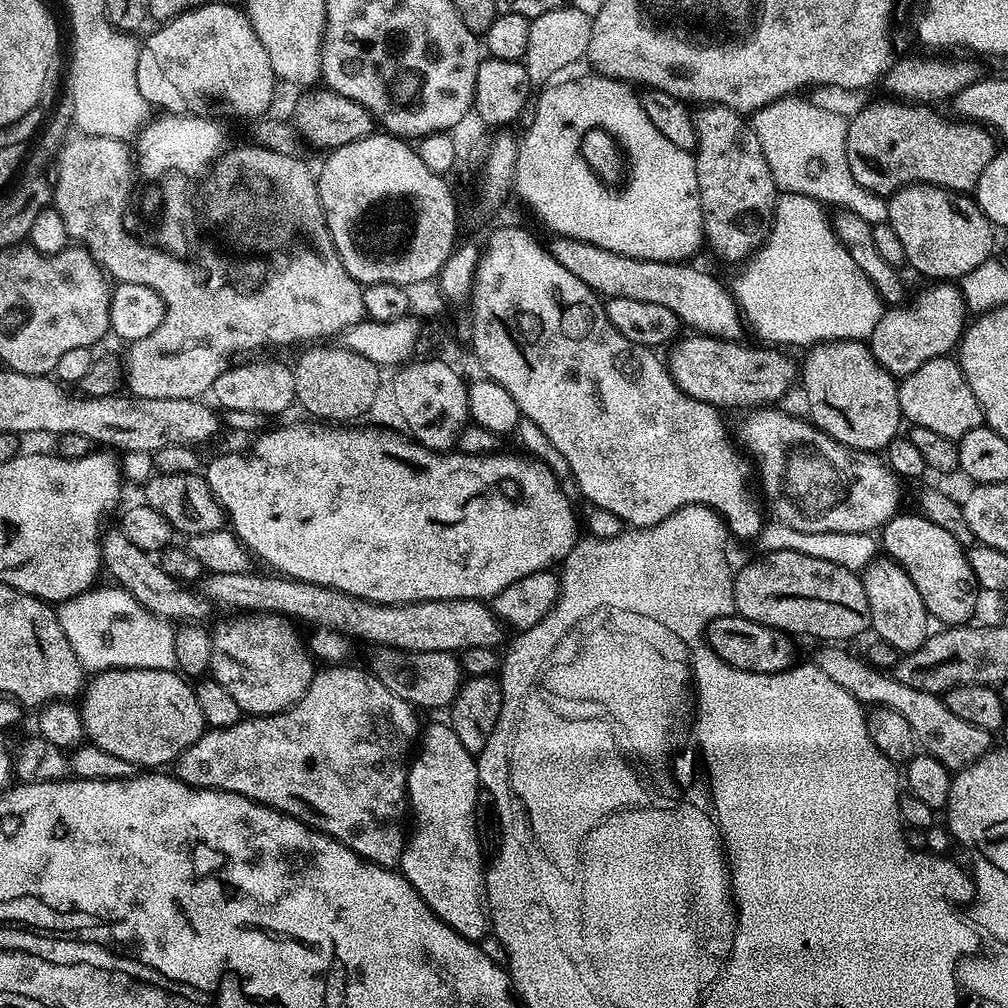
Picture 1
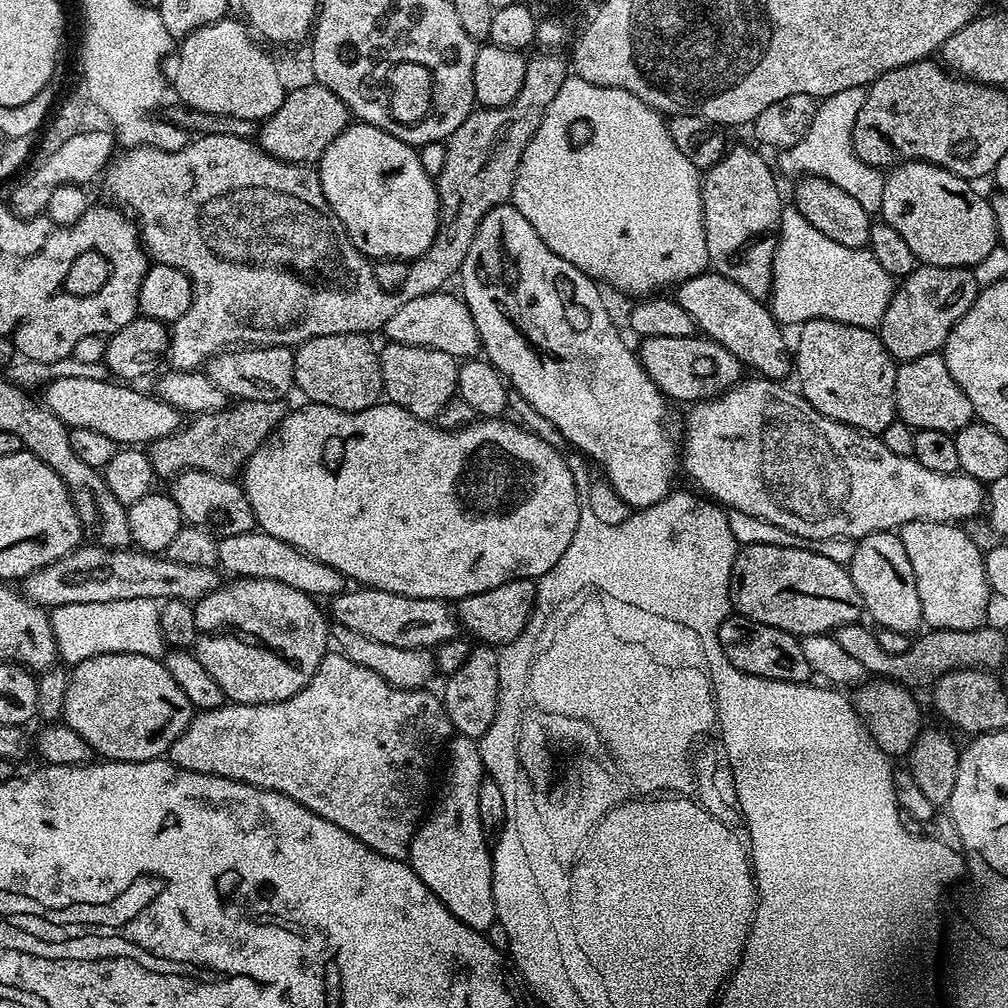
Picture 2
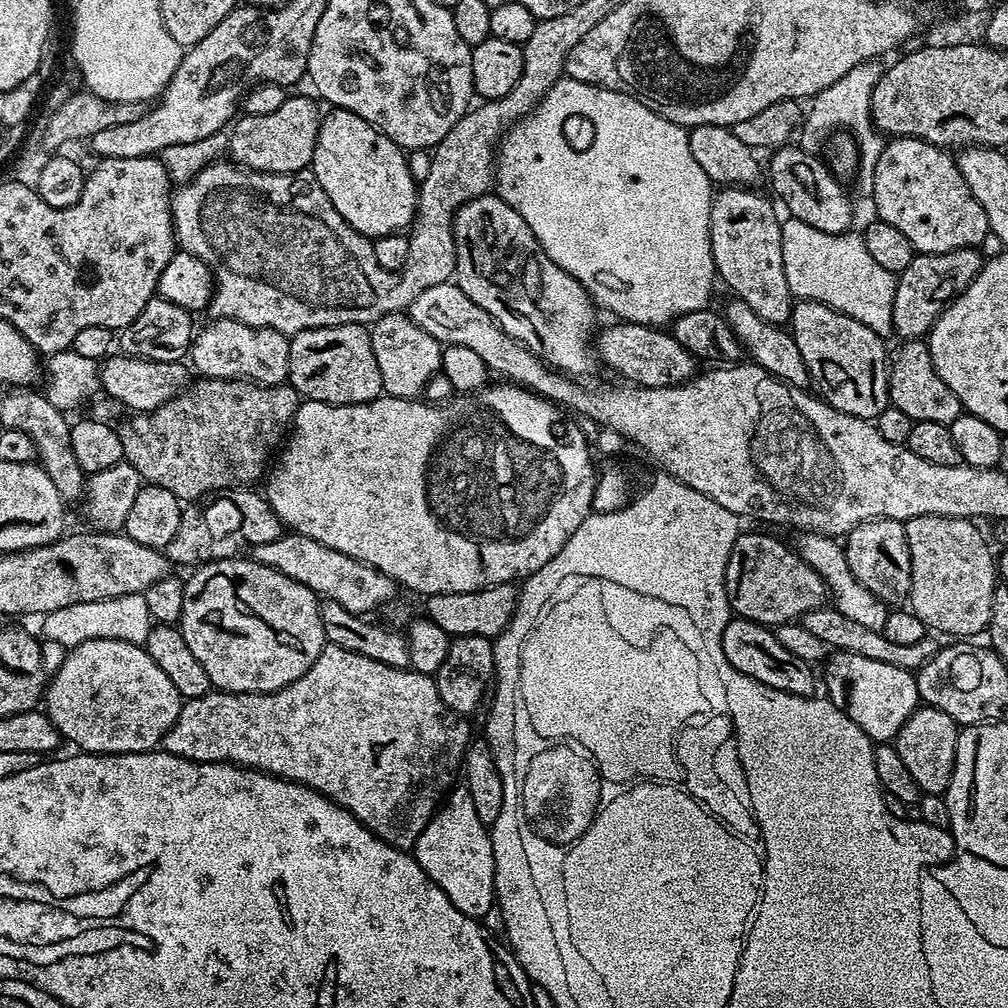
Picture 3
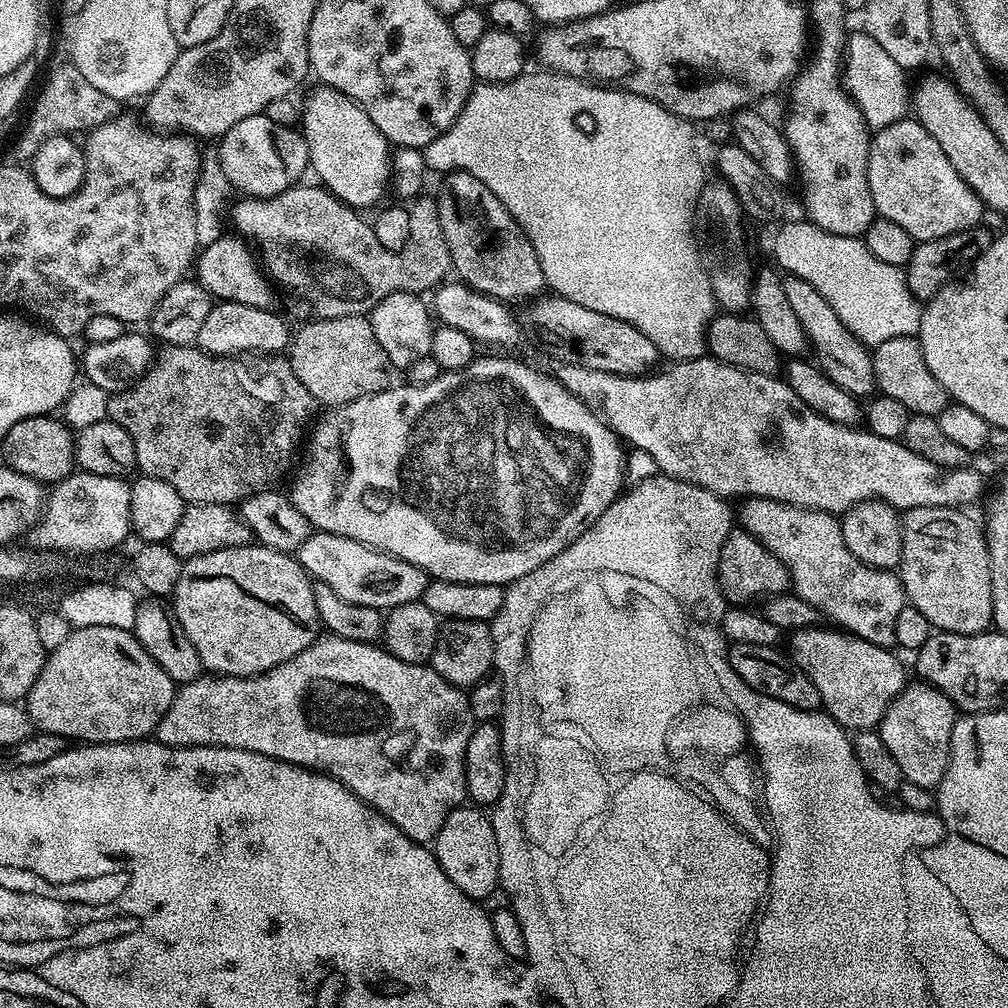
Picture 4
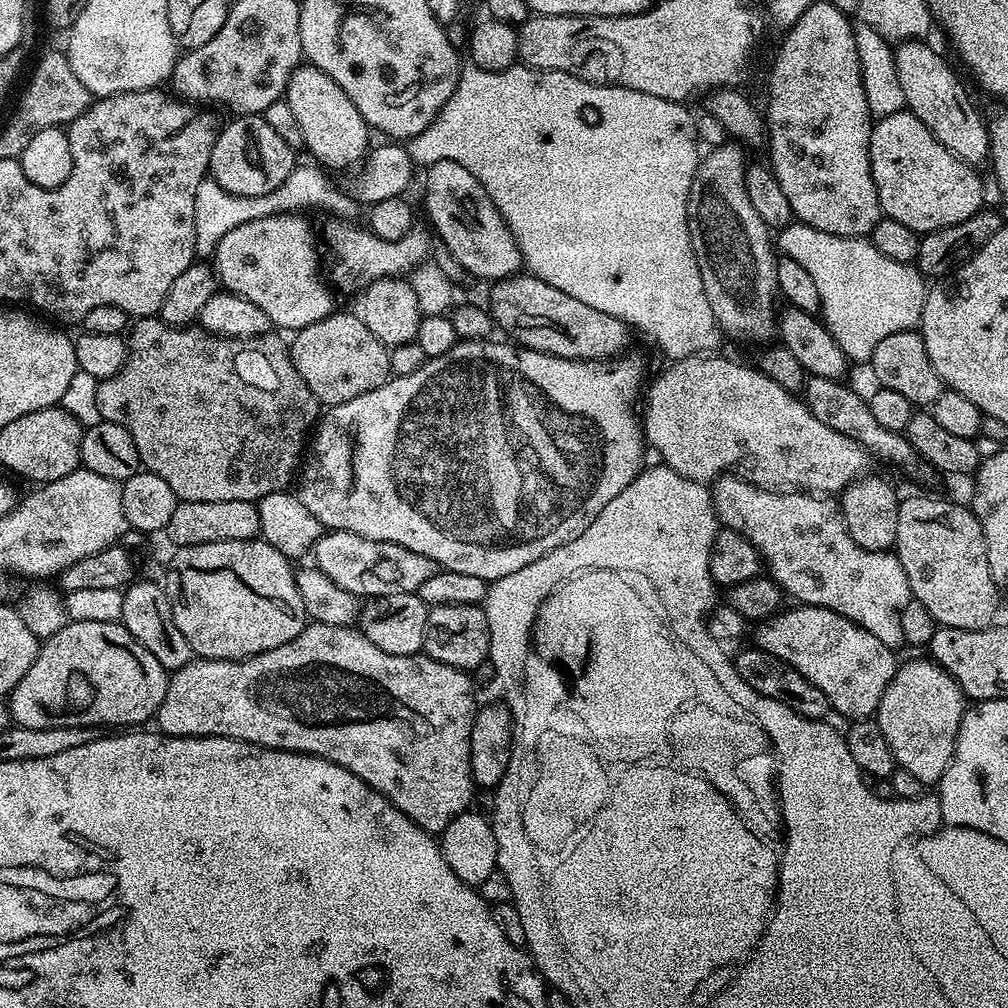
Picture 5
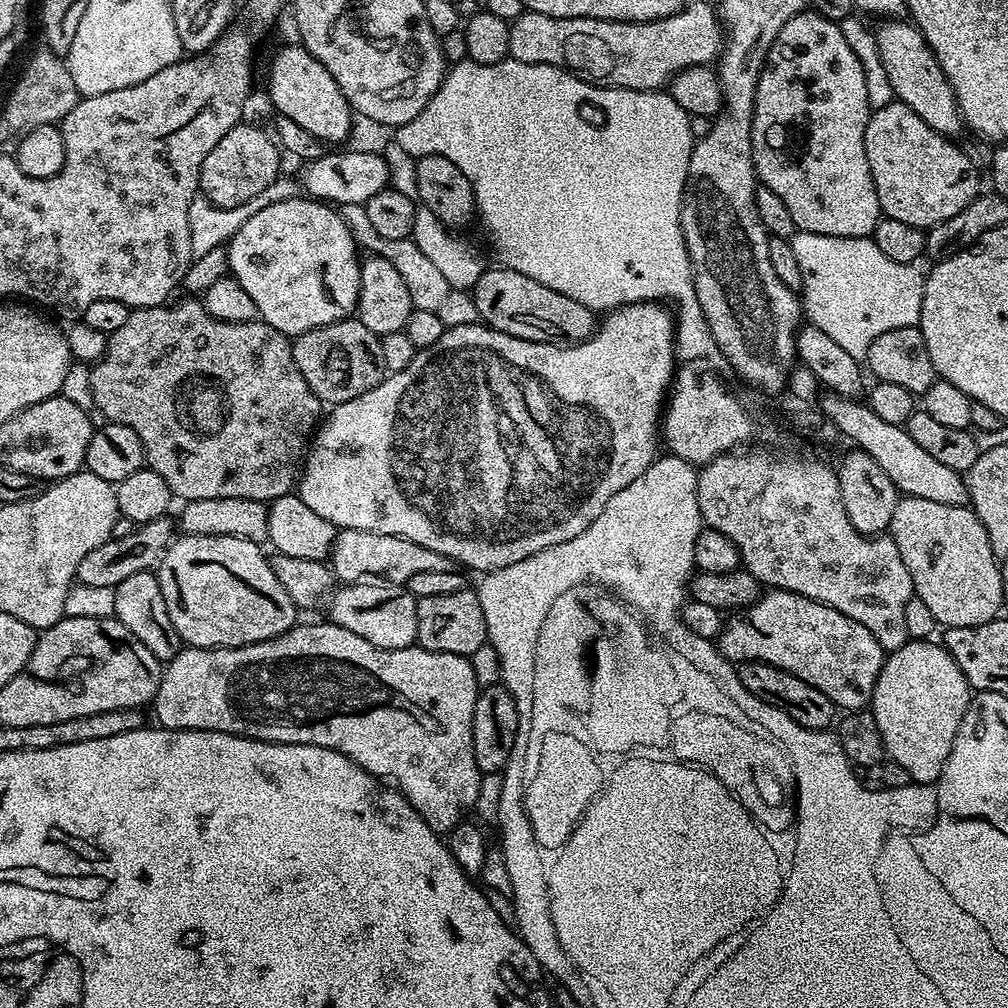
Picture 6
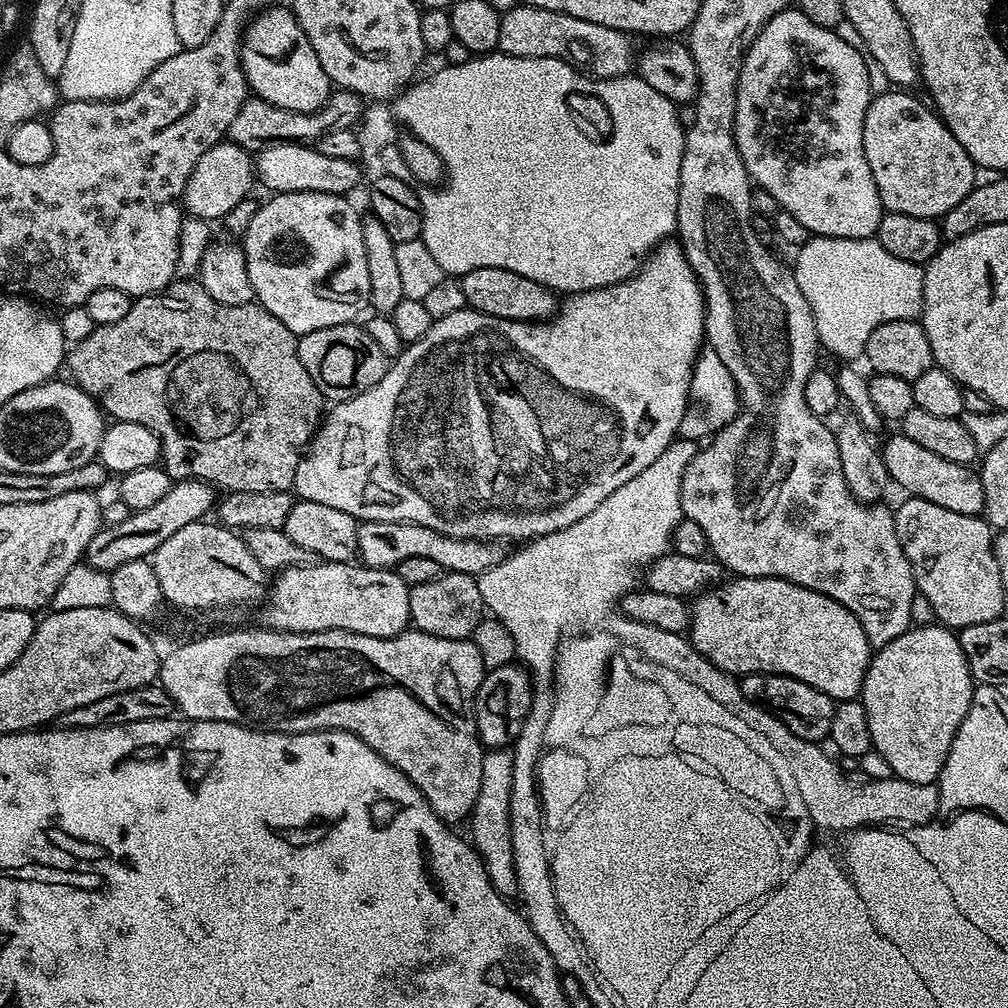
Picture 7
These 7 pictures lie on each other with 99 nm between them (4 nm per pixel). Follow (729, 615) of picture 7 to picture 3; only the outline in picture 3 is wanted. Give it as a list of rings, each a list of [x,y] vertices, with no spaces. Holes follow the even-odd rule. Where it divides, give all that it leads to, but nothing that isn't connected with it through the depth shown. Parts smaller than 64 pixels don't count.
[[[833,651],[823,661],[822,688],[850,722],[854,722],[873,742],[892,742],[902,726],[921,703],[916,677],[902,666],[890,666],[890,662],[876,662],[874,658],[862,658],[862,654]]]

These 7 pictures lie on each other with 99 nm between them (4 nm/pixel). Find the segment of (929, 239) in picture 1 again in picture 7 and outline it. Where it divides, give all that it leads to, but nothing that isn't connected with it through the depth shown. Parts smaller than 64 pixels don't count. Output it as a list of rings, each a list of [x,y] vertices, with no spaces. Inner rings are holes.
[[[889,90],[873,95],[862,126],[862,150],[866,154],[866,162],[870,162],[870,174],[874,174],[874,186],[878,186],[878,198],[885,212],[936,220],[954,210],[954,206],[958,206],[958,202],[962,202],[962,198],[976,187],[978,169],[970,154],[962,150],[962,142],[950,134],[939,115],[912,94],[908,90]]]

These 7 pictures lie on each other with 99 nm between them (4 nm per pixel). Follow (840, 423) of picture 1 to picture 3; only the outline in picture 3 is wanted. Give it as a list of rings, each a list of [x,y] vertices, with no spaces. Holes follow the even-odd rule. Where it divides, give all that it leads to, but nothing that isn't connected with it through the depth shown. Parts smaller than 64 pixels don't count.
[[[796,300],[792,305],[790,331],[798,351],[802,353],[802,362],[804,369],[808,371],[811,387],[824,403],[842,414],[857,416],[869,422],[875,421],[876,416],[890,406],[888,399],[890,352],[887,347],[884,349],[885,341],[874,330],[870,330],[870,326],[862,326],[862,322],[817,300]]]

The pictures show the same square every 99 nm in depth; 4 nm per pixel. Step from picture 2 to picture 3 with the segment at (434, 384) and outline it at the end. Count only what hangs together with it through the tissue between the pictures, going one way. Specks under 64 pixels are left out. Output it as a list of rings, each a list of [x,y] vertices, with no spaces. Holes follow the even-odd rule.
[[[391,312],[382,318],[378,318],[370,328],[372,345],[374,346],[374,358],[378,362],[378,371],[382,373],[382,386],[387,395],[403,400],[417,399],[423,393],[424,388],[431,382],[432,376],[440,372],[440,354],[442,346],[422,326],[412,321],[411,316],[404,312]]]

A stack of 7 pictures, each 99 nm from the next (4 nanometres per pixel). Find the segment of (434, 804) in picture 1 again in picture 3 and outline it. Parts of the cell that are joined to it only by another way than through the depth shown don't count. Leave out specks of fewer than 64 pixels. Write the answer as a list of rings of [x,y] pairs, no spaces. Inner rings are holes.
[[[456,786],[444,797],[414,845],[414,855],[422,870],[440,887],[442,894],[462,910],[477,918],[496,903],[494,850],[489,825],[483,824],[474,810],[470,790]]]

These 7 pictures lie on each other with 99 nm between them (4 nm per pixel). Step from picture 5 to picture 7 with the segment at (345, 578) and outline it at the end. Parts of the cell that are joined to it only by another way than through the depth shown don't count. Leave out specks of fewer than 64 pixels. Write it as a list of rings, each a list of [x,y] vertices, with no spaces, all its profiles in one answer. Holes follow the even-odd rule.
[[[365,520],[356,526],[356,551],[359,563],[369,568],[395,569],[406,558],[434,558],[444,572],[461,572],[477,577],[481,572],[504,559],[506,552],[496,542],[483,540],[459,540],[443,536],[433,528],[420,528],[417,524],[402,522],[378,522]]]

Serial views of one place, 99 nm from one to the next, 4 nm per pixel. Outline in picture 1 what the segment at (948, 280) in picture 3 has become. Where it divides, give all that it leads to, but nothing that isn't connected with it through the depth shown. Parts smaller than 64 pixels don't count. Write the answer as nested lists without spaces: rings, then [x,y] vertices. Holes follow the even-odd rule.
[[[932,282],[909,304],[897,303],[882,315],[878,326],[874,326],[870,347],[876,361],[897,378],[910,375],[922,362],[930,358],[949,355],[959,345],[966,327],[966,303],[959,287],[952,282]]]

